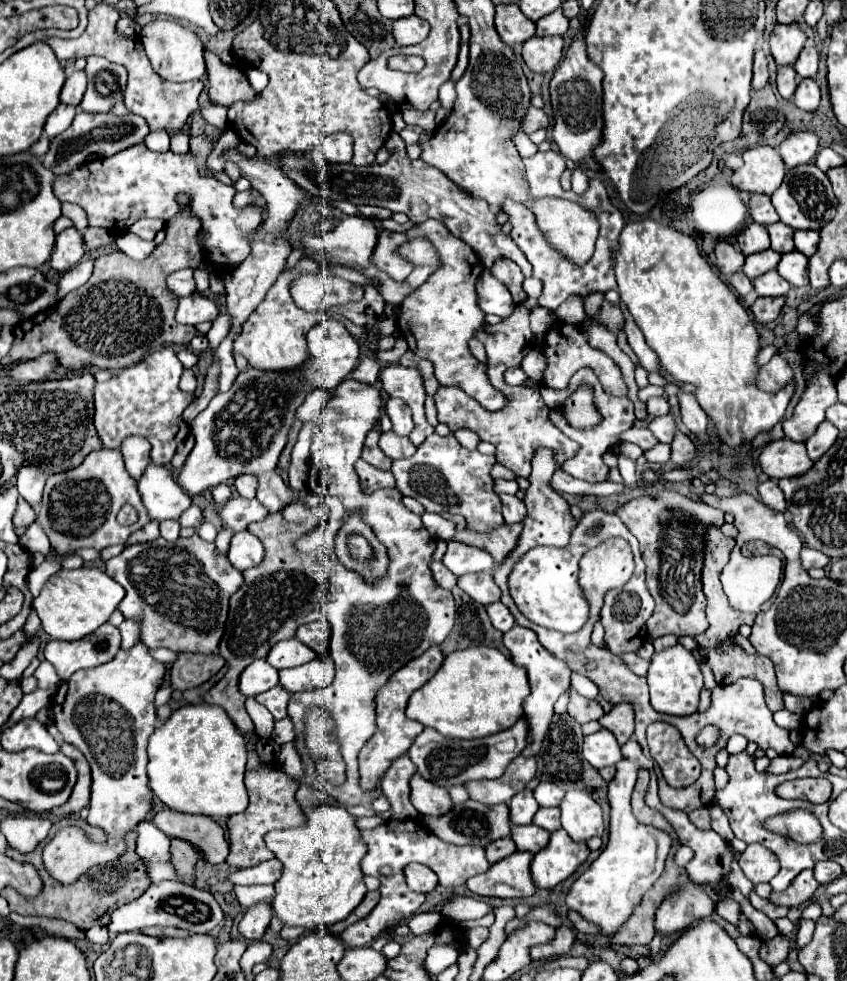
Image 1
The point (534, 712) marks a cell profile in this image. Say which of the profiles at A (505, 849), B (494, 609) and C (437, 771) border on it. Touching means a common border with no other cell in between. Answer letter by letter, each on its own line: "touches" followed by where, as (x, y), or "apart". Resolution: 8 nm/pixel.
A: apart
B: touches (508, 629)
C: touches (528, 735)

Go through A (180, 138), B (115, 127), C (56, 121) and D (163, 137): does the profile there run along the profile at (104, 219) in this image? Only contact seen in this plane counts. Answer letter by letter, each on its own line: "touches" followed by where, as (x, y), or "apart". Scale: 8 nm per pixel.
A: touches (177, 152)
B: touches (98, 156)
C: apart
D: touches (154, 150)

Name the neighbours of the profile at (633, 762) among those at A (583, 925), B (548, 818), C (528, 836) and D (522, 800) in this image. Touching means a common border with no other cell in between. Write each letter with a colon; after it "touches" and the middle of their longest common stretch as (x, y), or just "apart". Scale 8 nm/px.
A: touches (587, 919)
B: apart
C: apart
D: apart

